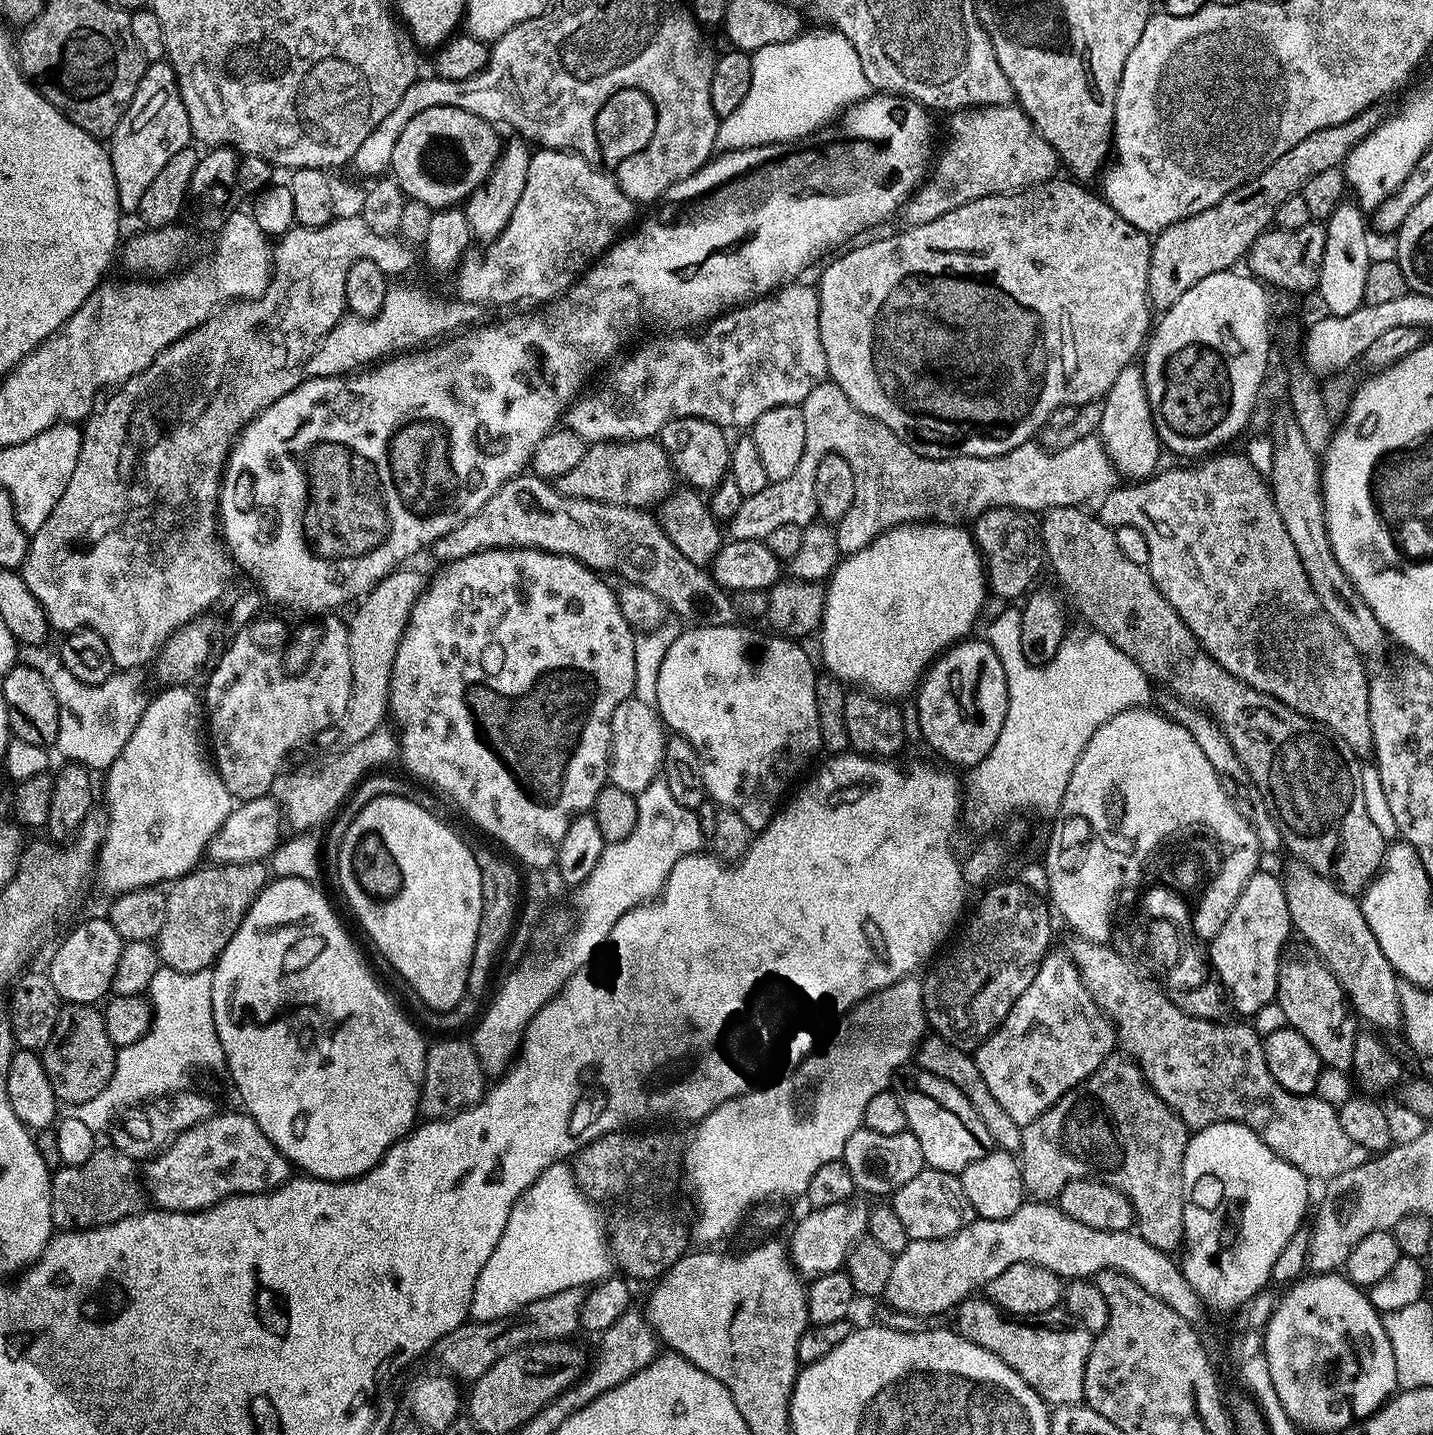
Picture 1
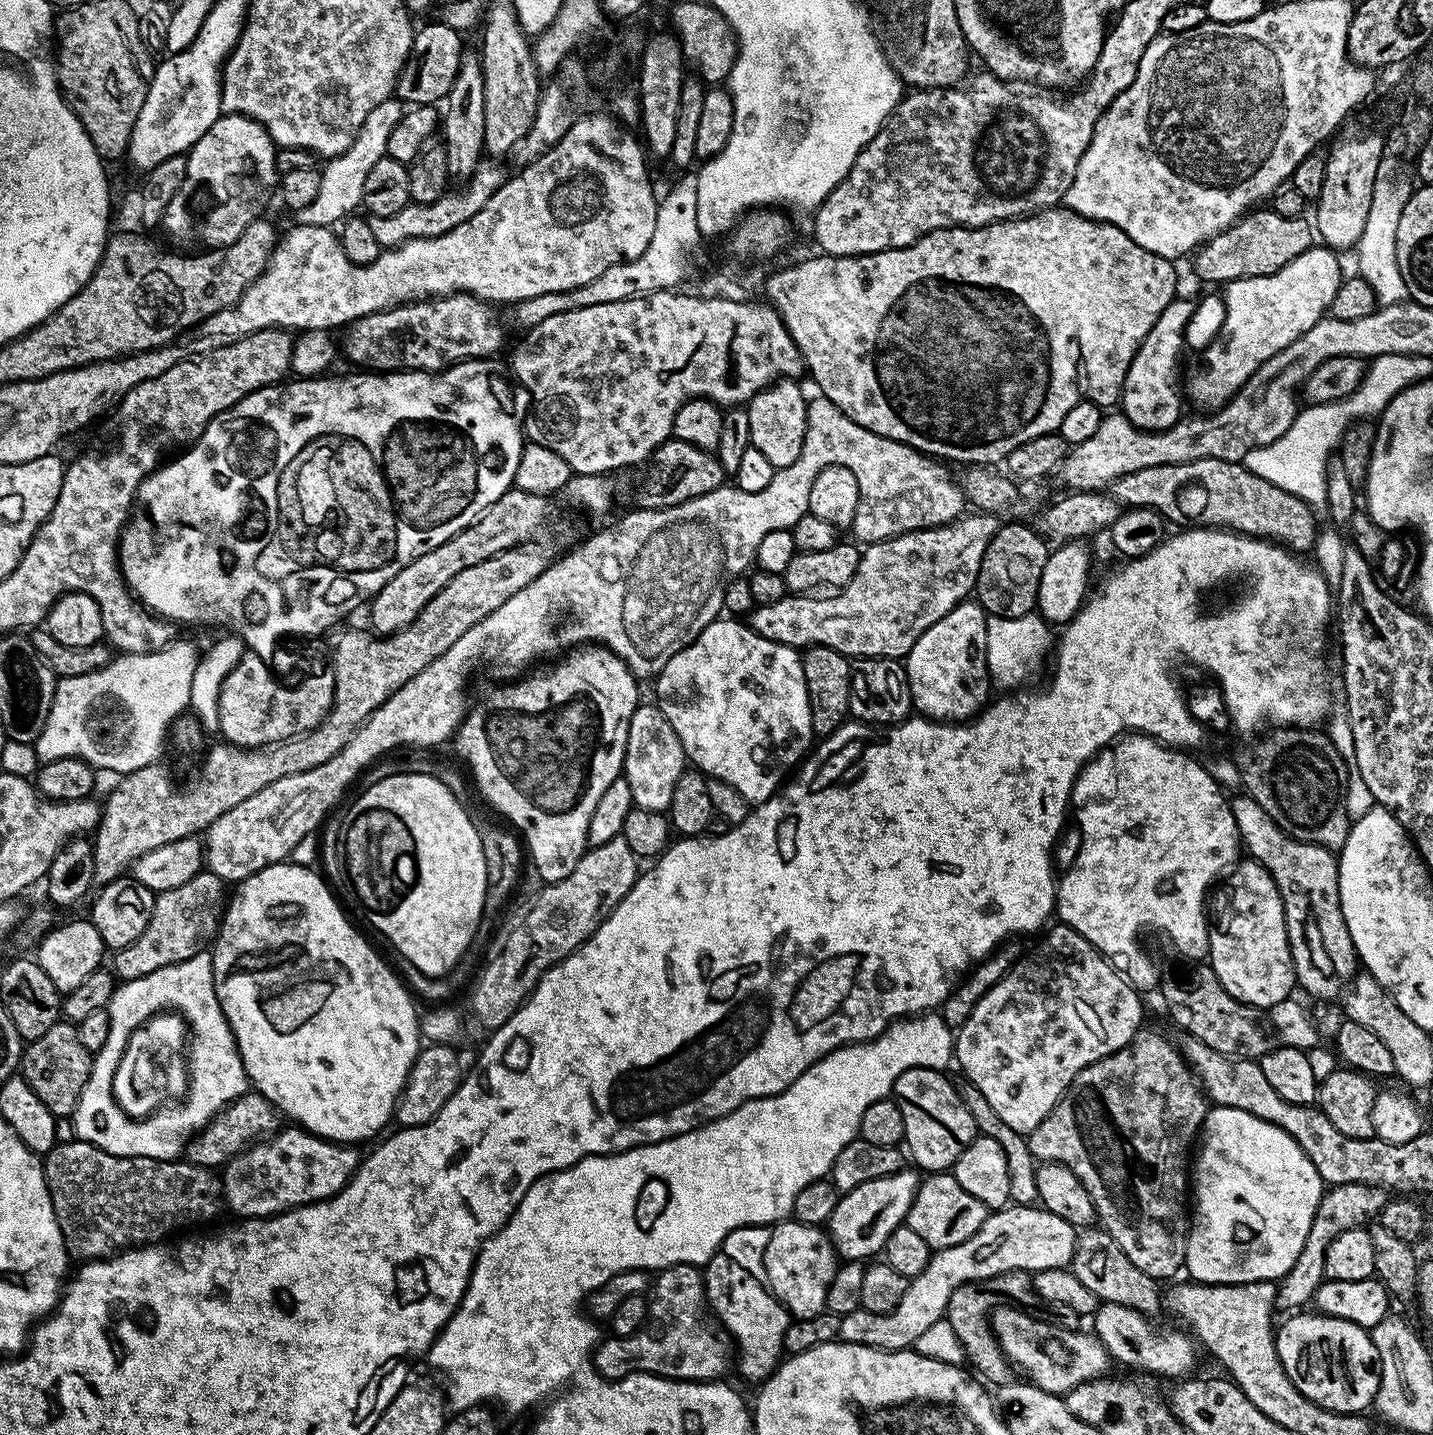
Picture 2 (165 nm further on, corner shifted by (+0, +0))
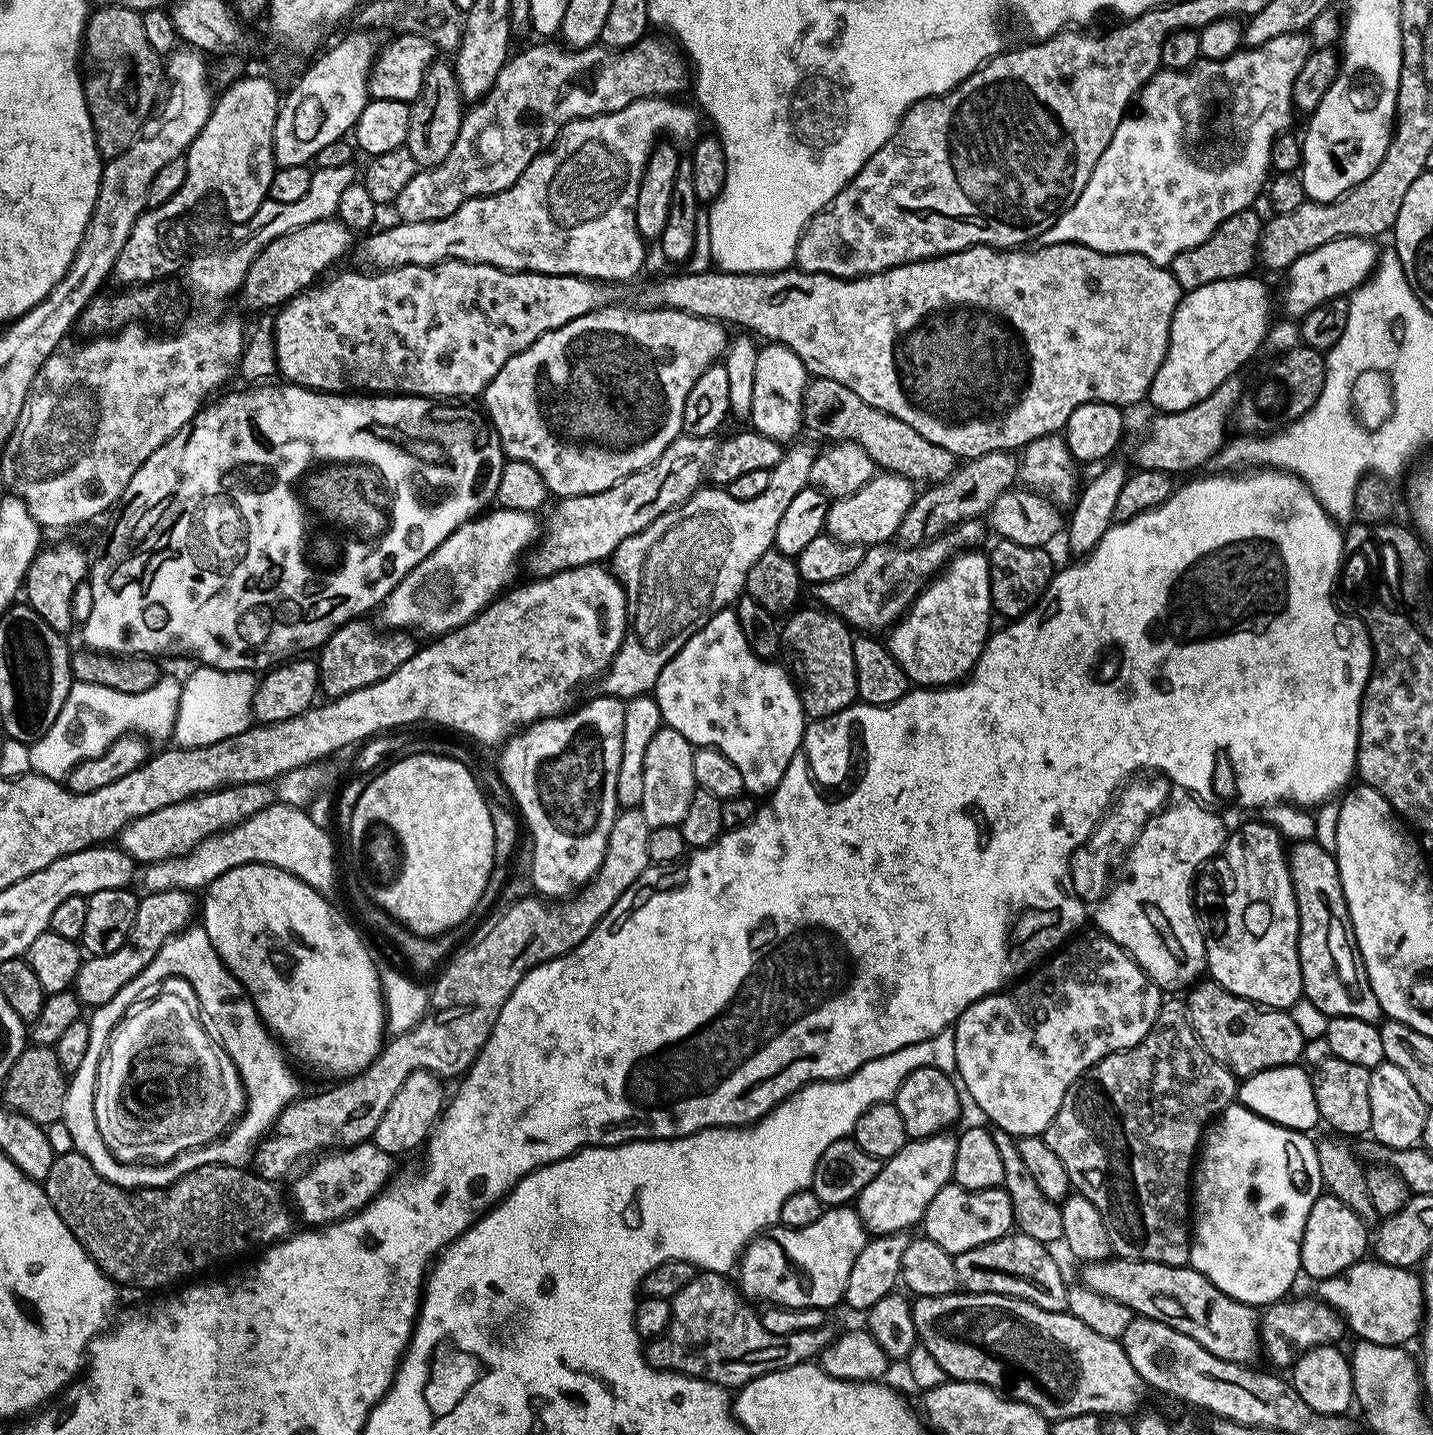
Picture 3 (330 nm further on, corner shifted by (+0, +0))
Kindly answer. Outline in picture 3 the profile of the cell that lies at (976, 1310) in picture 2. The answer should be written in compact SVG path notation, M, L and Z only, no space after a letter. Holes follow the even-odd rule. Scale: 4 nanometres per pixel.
M1009 1234L1000 1240L966 1250L954 1257L958 1285L965 1293L1002 1294L1036 1304L1042 1310L1062 1312L1068 1306L1068 1284L1049 1249L1029 1236Z

